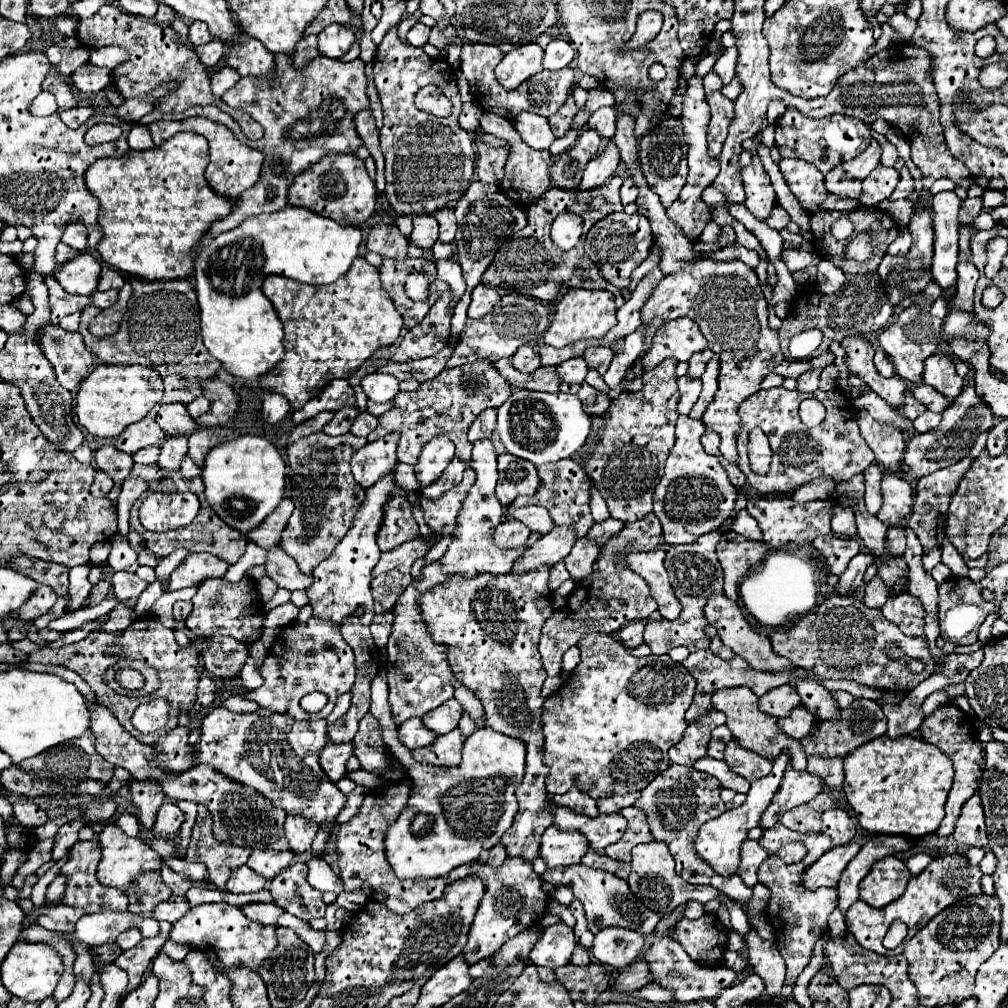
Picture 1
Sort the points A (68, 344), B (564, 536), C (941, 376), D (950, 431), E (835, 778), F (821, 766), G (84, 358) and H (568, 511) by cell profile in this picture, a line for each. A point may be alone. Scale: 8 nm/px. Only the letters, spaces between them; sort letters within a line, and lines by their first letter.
A G
B
C
D
E F
H

